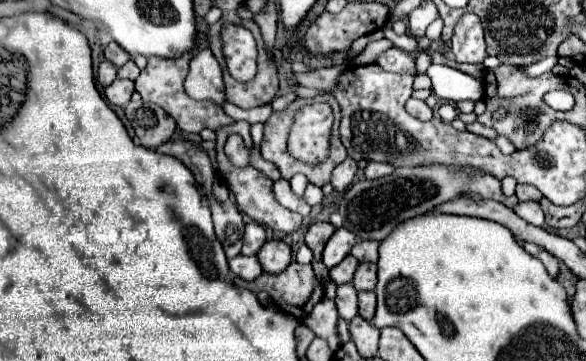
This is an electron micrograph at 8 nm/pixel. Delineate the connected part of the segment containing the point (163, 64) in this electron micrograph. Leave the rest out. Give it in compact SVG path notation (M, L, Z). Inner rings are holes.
M183 54L183 58L177 58L177 60L165 60L165 58L151 56L147 66L141 70L139 78L135 80L135 90L143 96L145 102L155 102L157 106L163 106L163 110L167 110L167 114L171 114L175 118L179 130L183 130L187 134L199 134L203 128L217 130L221 126L233 124L235 120L231 116L227 116L223 112L223 108L215 106L213 102L197 102L185 94L183 80L187 76L189 58L191 58L191 54Z

